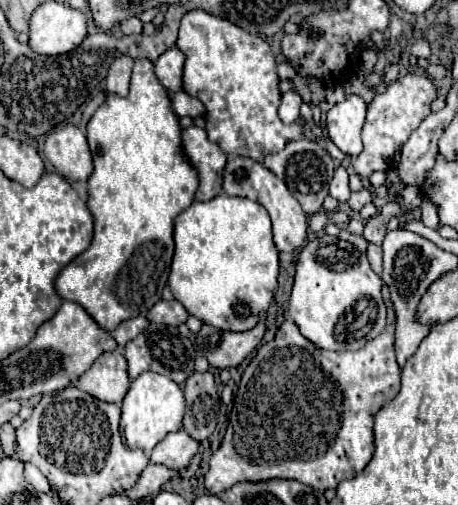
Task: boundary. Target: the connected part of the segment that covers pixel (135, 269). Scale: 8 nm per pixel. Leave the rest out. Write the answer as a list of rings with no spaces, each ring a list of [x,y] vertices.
[[[135,59],[129,95],[107,95],[105,103],[87,123],[87,143],[95,163],[95,171],[89,177],[87,207],[95,219],[95,235],[91,245],[75,257],[55,281],[61,299],[83,305],[99,327],[107,331],[113,331],[125,319],[145,315],[161,299],[175,249],[173,219],[193,203],[199,187],[195,167],[183,153],[179,117],[171,107],[167,89],[159,85],[153,67],[149,59]]]

